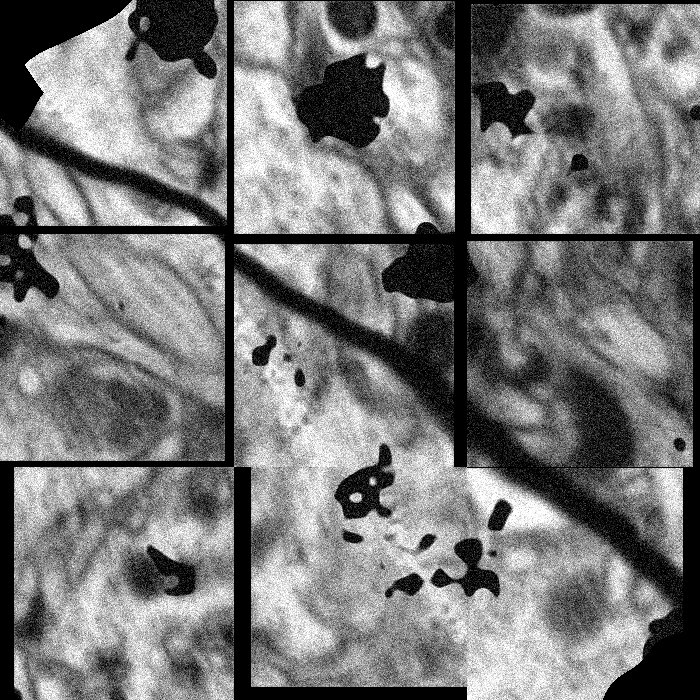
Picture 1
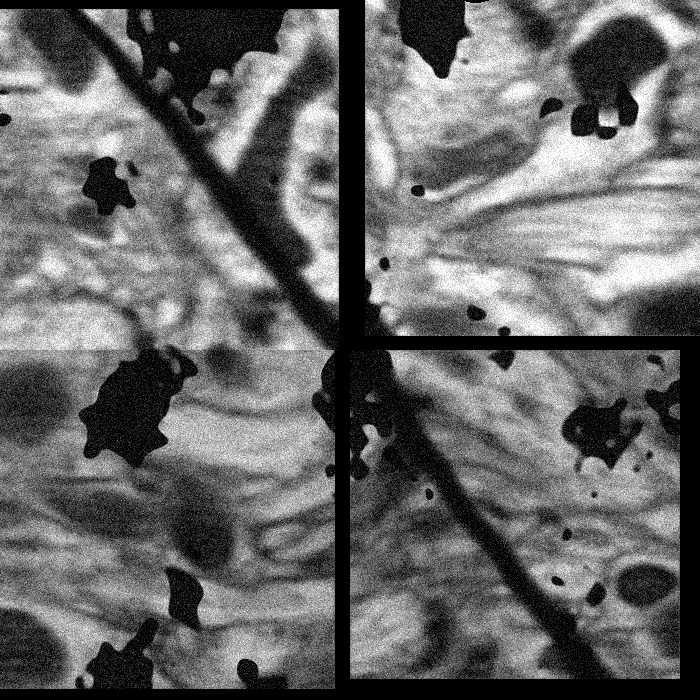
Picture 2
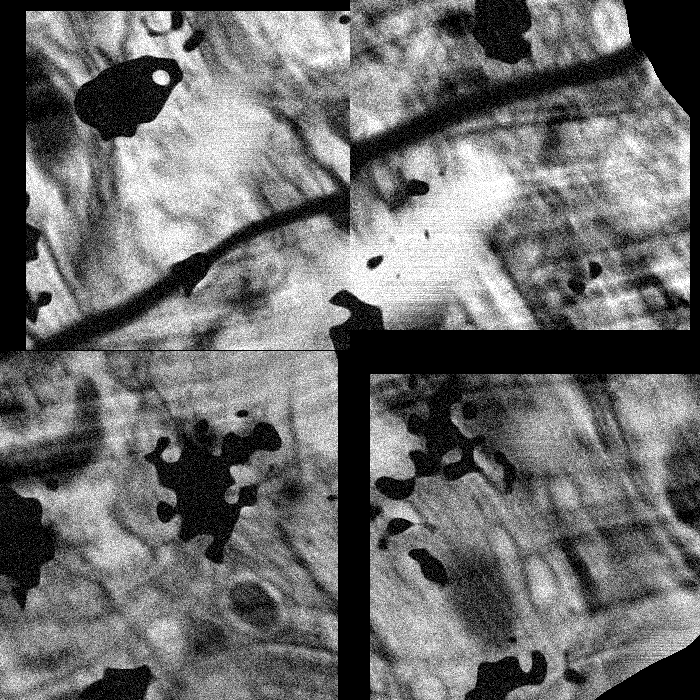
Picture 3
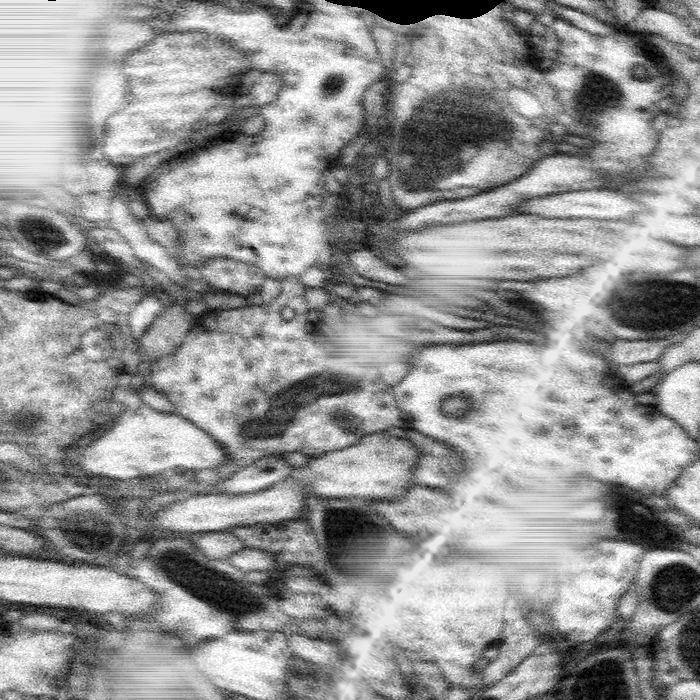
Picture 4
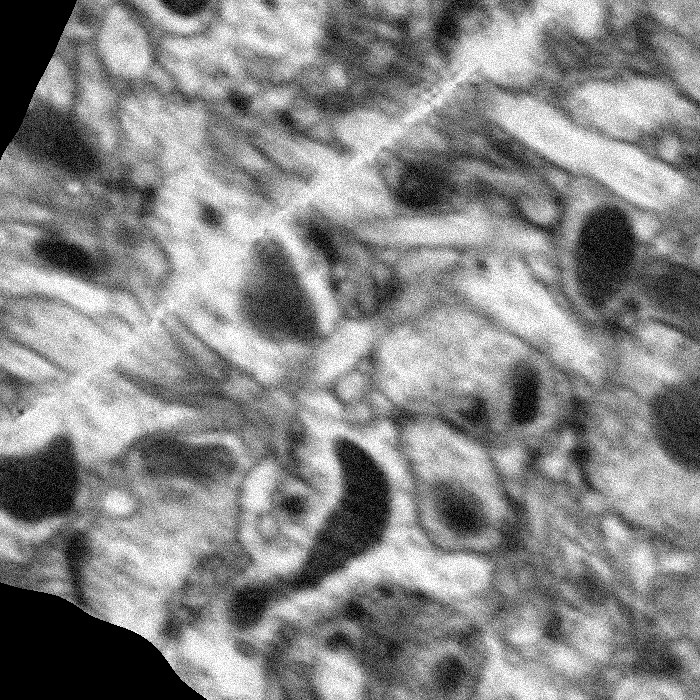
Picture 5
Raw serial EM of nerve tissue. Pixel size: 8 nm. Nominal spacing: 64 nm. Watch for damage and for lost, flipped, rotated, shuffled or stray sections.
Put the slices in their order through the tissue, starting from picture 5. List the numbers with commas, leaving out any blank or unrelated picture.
5, 2, 3, 1, 4

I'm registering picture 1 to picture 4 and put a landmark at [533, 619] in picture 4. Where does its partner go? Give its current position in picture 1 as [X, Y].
[443, 133]

